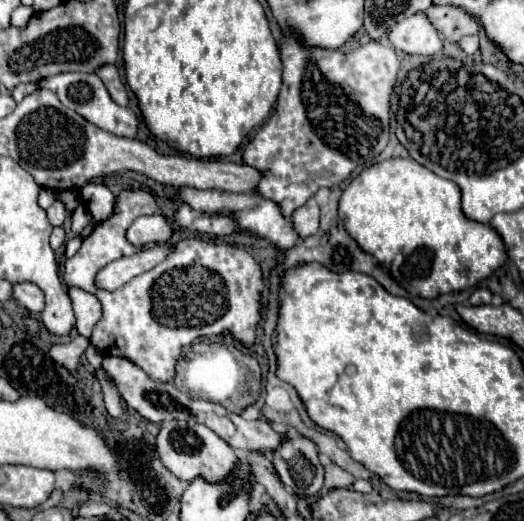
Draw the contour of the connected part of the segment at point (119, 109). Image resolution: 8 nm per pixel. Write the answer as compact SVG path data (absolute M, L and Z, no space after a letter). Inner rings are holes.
M72 72L72 74L56 74L56 76L50 76L50 78L44 78L38 82L40 88L48 88L52 90L60 102L64 106L68 106L70 110L78 112L80 116L84 116L86 120L90 120L92 124L100 126L102 130L106 132L112 132L116 136L126 136L126 138L136 138L136 130L138 130L138 120L136 120L136 114L126 108L126 106L118 106L106 86L102 84L102 80L96 76L96 74L84 74L84 72Z

